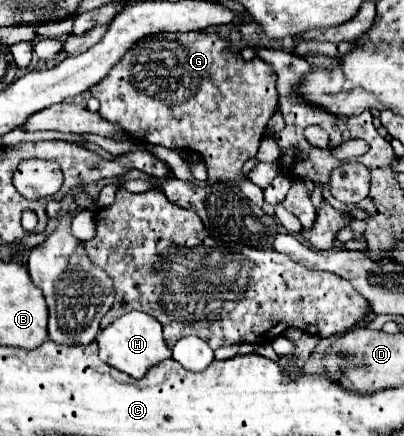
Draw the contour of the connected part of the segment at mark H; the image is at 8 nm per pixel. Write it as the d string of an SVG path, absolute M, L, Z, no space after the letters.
M138 310L126 312L118 320L114 320L110 326L100 330L96 336L96 342L100 348L102 362L106 362L134 378L142 378L150 366L154 366L160 360L170 358L170 348L166 346L166 342L162 338L160 322L144 312L138 312Z

